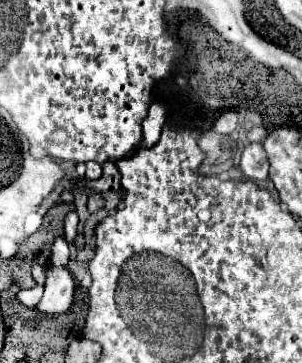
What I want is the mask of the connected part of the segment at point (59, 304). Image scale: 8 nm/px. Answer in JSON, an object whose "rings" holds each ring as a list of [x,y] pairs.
{"rings":[[[48,268],[46,270],[46,290],[38,302],[42,314],[62,314],[70,308],[74,298],[74,278],[66,268]]]}

